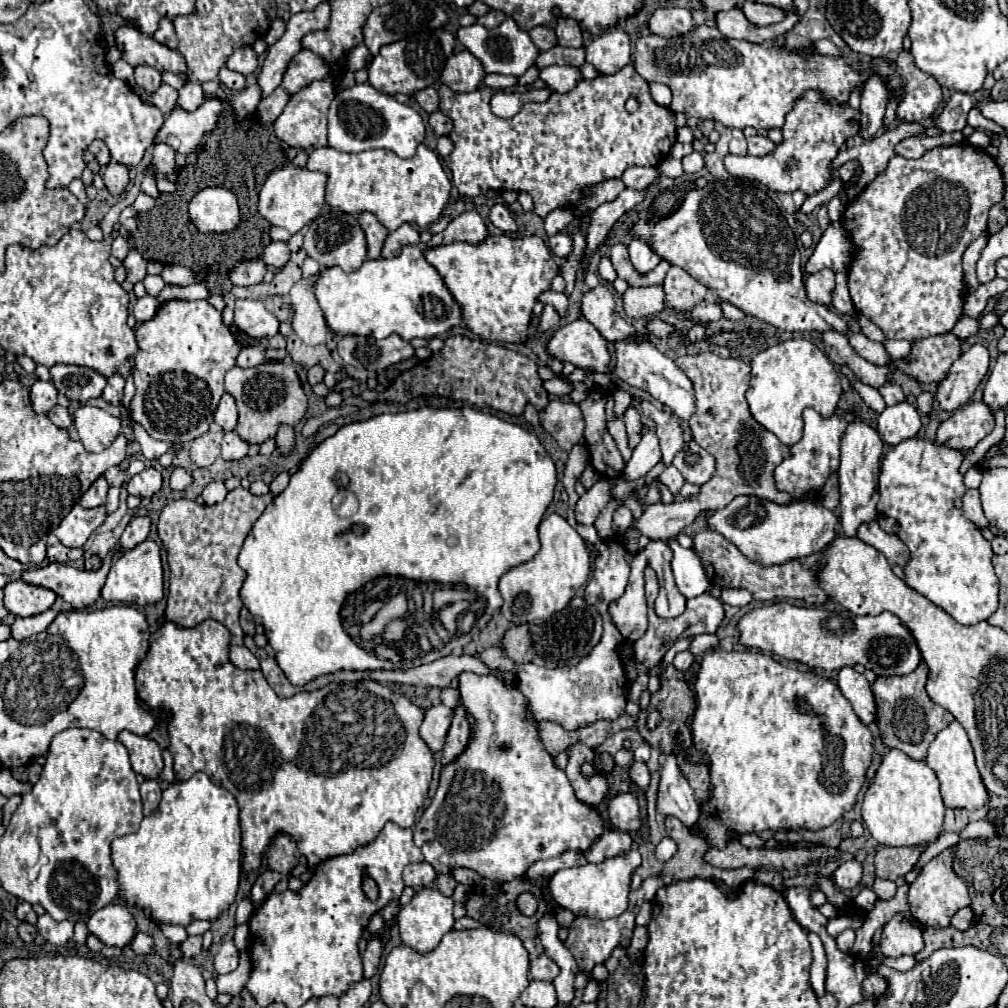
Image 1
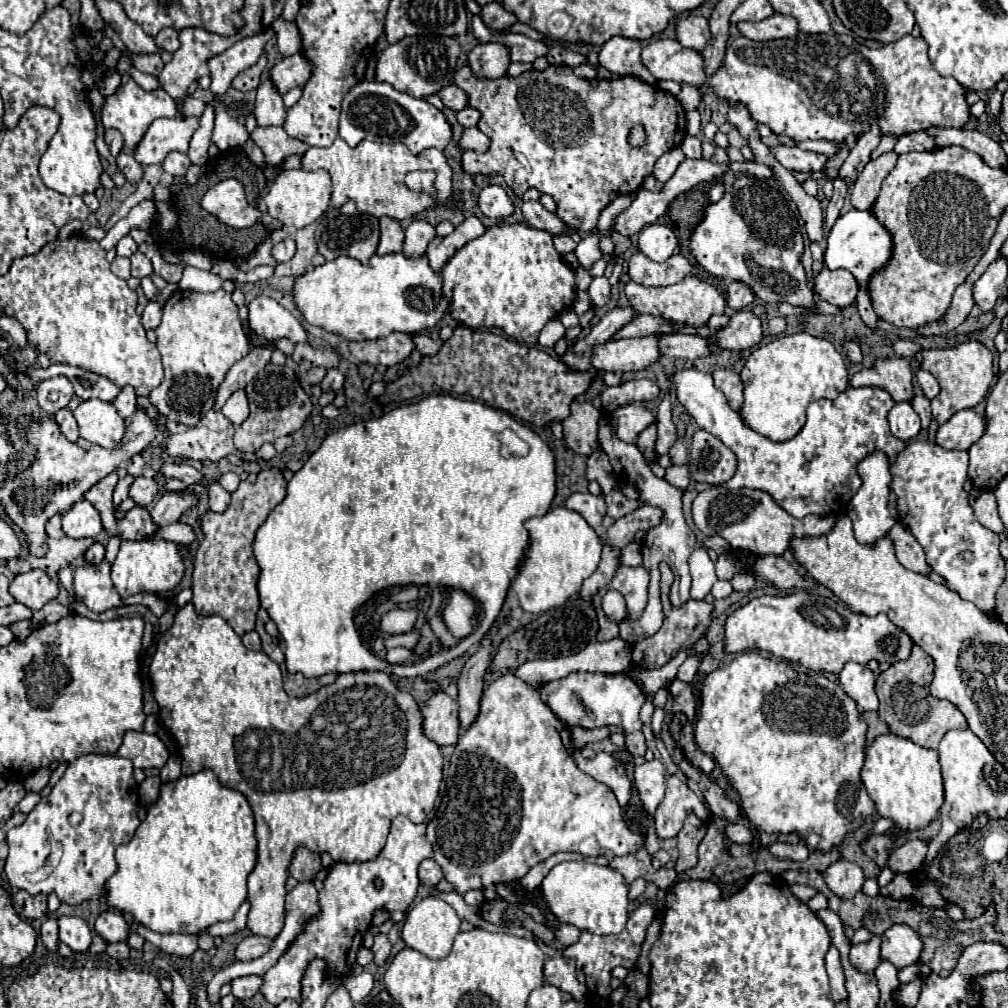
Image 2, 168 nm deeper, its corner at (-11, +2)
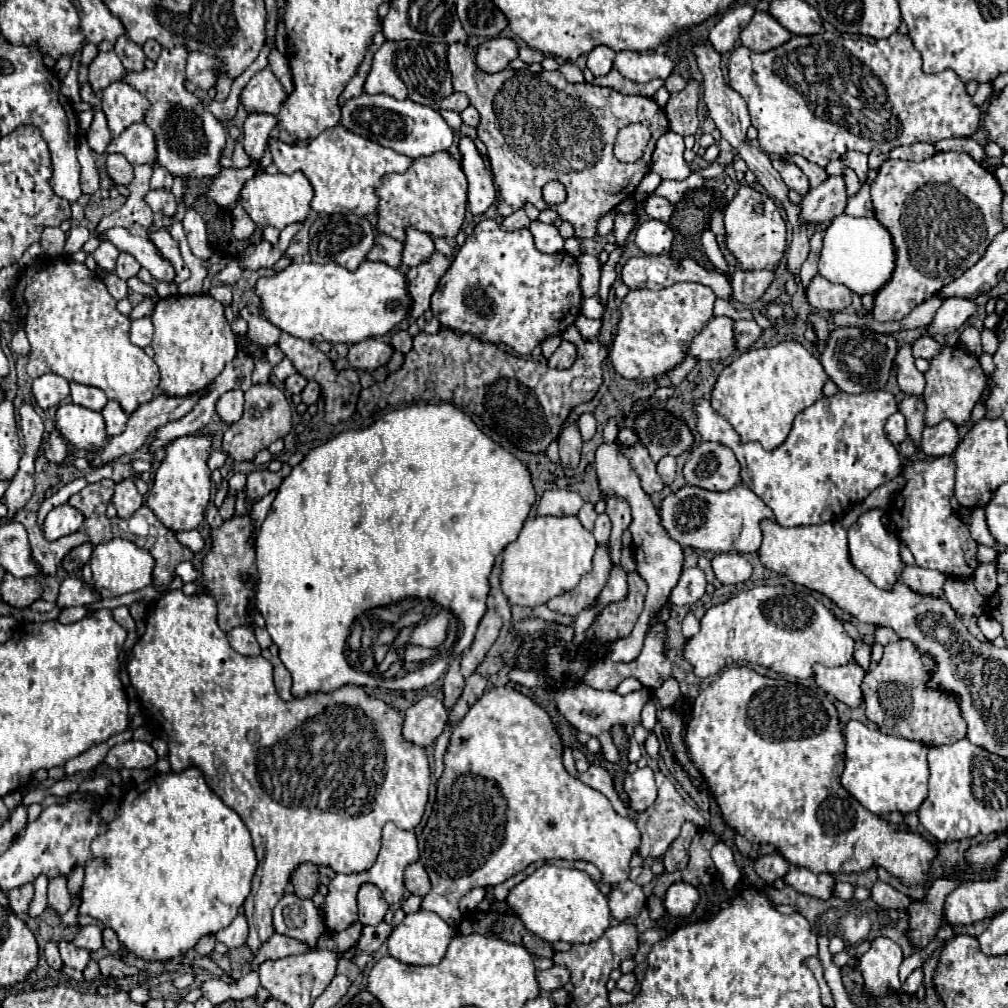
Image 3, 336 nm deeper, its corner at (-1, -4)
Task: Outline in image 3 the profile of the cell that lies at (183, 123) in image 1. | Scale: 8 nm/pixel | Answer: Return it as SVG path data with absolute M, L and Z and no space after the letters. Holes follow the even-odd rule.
M145 123L129 125L119 137L113 137L107 153L121 153L131 165L155 161L155 135Z

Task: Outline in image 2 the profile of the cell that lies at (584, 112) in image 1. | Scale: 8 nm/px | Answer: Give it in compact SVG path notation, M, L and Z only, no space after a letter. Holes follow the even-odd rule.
M549 65L545 71L527 71L519 77L499 77L499 79L477 79L469 67L461 67L455 77L453 77L453 83L457 87L461 87L467 97L469 97L469 107L477 109L481 113L481 119L477 123L477 129L483 131L489 139L491 139L491 145L485 153L475 153L475 151L465 151L461 155L461 165L463 165L463 171L469 173L469 175L487 175L487 177L495 177L495 175L503 175L505 183L513 189L513 193L517 197L521 197L529 187L535 187L539 193L547 193L553 197L553 201L557 203L557 211L555 215L565 223L569 225L571 229L577 229L577 231L593 231L597 227L597 219L599 219L599 213L615 199L619 197L621 193L631 193L631 191L637 191L641 187L641 181L643 177L651 175L653 171L653 165L657 163L657 159L667 153L669 149L675 149L681 145L683 137L685 137L685 111L681 107L681 103L671 95L671 93L665 93L661 91L659 87L655 85L649 85L633 75L625 75L625 77L615 77L615 79L581 79L573 73L571 67L565 67L565 65ZM641 125L645 129L645 143L635 147L629 143L629 135L631 135L631 129Z

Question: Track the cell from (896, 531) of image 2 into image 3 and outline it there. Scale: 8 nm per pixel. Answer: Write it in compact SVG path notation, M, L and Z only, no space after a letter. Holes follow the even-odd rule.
M905 567L901 577L903 577L901 581L907 587L911 587L915 593L943 597L943 585L945 585L947 577L943 577L943 573L939 573L939 571L923 569L923 567Z

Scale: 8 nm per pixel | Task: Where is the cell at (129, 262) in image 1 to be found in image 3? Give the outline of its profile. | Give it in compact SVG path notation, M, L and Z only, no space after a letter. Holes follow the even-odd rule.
M119 253L117 257L117 267L115 267L115 273L121 277L121 279L129 279L133 275L137 275L141 269L141 265L135 261L135 257L131 257L129 253Z

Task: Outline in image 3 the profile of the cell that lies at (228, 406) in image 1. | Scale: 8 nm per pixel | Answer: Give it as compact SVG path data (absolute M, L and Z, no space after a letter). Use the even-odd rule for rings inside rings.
M243 391L223 393L217 401L217 413L227 425L239 421L243 415Z

